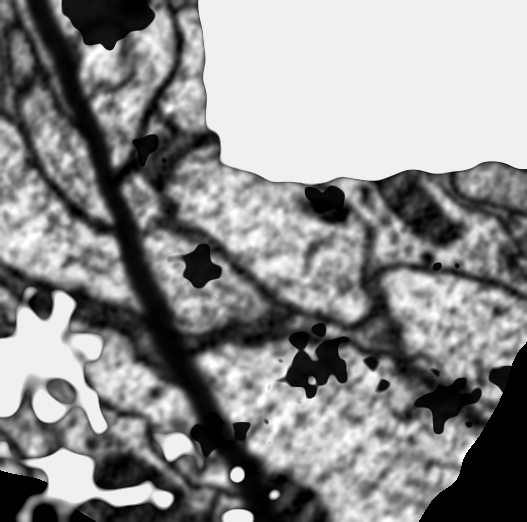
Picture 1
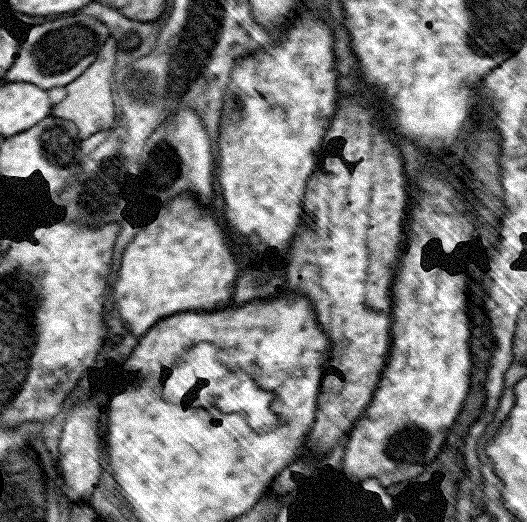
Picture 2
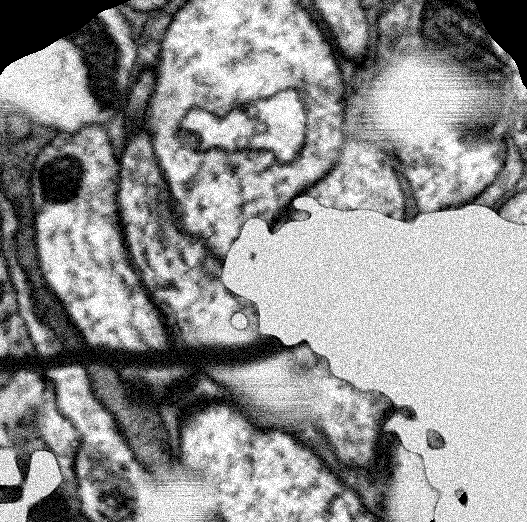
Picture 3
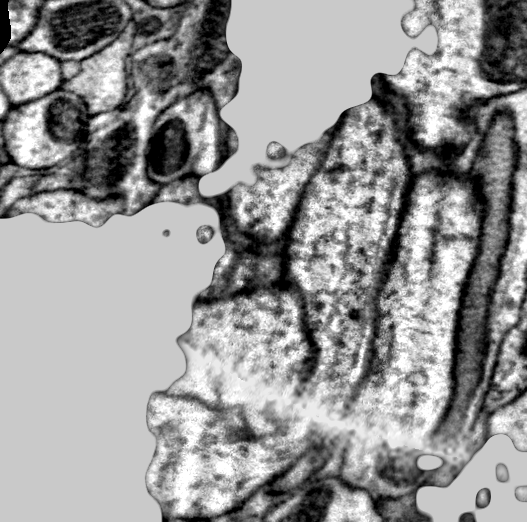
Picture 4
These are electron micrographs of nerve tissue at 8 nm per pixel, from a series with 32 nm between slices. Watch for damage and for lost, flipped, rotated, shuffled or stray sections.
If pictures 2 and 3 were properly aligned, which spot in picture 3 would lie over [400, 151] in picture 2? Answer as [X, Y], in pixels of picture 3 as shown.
[215, 379]

